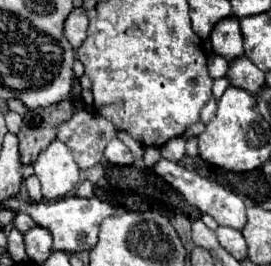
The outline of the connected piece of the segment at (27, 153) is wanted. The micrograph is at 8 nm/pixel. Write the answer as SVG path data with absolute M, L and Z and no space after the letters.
M60 101L50 107L30 109L24 115L24 125L18 133L20 139L20 161L30 165L38 159L42 149L46 149L54 139L58 125L72 117L72 103Z

